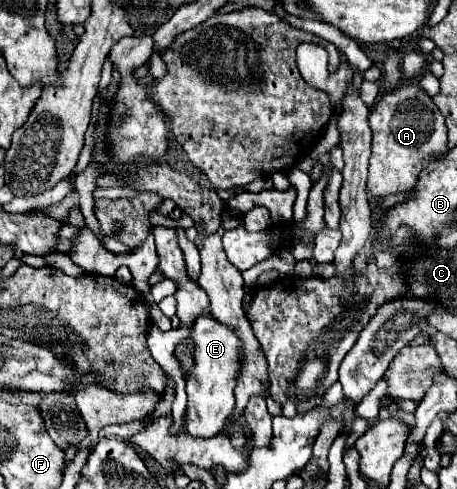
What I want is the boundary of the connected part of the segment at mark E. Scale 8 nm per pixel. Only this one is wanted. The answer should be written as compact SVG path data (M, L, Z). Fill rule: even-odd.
M211 315L199 317L189 335L193 341L193 367L187 373L187 409L185 409L185 431L191 437L209 439L223 431L229 415L235 409L235 383L241 363L243 345L239 337L227 327L213 321Z

